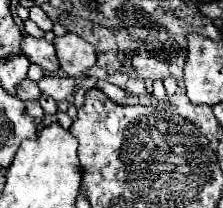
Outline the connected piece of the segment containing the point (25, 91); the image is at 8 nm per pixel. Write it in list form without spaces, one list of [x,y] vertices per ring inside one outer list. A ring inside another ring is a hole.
[[[26,79],[26,81],[22,81],[22,83],[18,85],[16,97],[22,99],[22,101],[38,101],[38,99],[40,99],[40,89],[38,89],[38,85],[36,85],[34,81]]]

